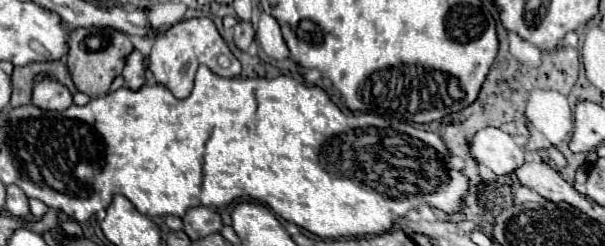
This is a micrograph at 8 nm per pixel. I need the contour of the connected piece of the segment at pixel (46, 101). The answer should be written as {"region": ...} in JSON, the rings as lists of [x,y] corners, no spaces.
{"region":[[[43,79],[33,87],[33,105],[45,111],[63,111],[73,103],[71,93],[65,85],[53,81],[53,79]]]}

